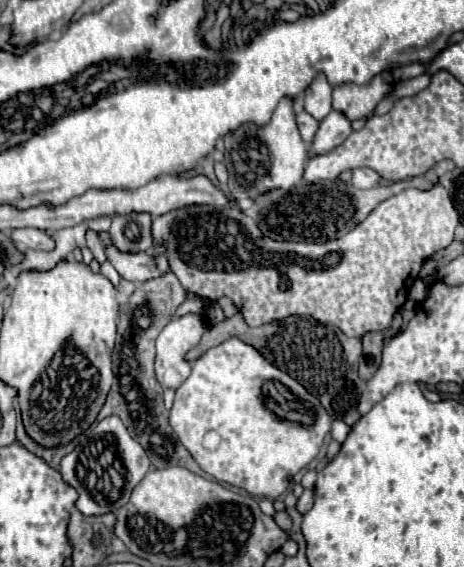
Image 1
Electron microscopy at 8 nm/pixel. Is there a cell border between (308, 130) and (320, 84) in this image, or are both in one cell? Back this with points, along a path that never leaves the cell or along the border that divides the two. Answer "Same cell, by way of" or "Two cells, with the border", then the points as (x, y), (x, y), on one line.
Two cells, with the border (302, 108), (305, 111), (307, 111), (307, 113), (310, 113), (315, 119), (317, 119), (317, 121), (320, 122)

